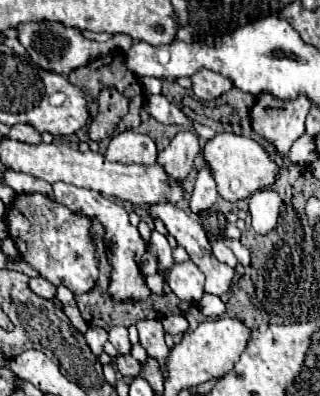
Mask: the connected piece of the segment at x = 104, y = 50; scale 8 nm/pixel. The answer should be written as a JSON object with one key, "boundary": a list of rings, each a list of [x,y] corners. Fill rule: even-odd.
{"boundary":[[[27,22],[27,24],[17,26],[17,30],[19,30],[19,42],[25,46],[31,60],[37,66],[41,66],[43,70],[51,70],[57,74],[69,74],[113,50],[122,49],[122,52],[125,53],[134,44],[133,39],[126,34],[115,34],[111,36],[111,40],[99,44],[99,42],[83,38],[79,30],[67,28],[57,22]]]}

